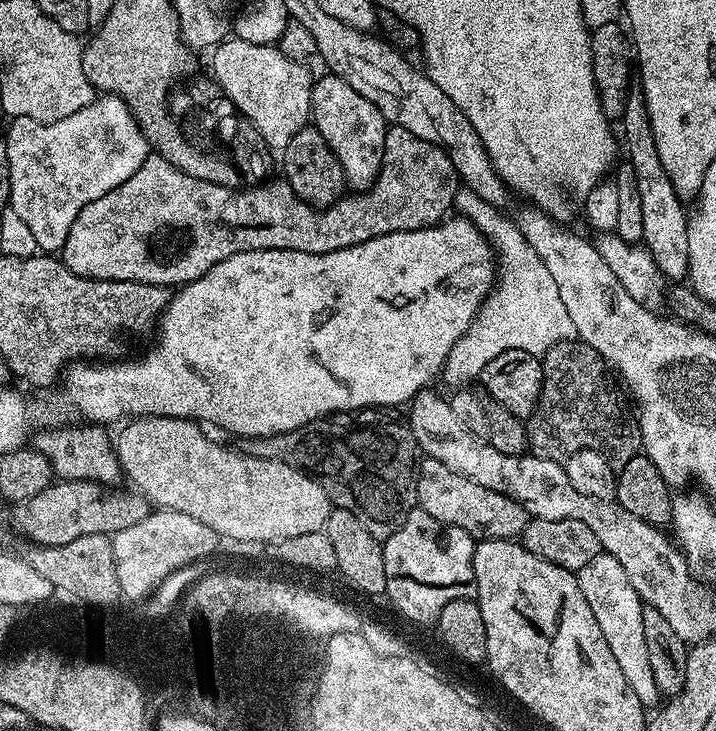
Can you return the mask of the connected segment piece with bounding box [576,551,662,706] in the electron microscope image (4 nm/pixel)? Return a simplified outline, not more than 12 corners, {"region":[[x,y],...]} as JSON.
{"region":[[618,558],[580,568],[598,630],[638,702],[659,705],[642,638],[645,605]]}

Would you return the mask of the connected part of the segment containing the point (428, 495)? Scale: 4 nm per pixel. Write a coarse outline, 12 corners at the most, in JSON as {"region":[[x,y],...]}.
{"region":[[427,458],[416,503],[477,541],[516,540],[514,498]]}

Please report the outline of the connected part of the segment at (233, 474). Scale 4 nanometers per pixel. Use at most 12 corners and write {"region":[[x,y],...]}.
{"region":[[137,416],[114,436],[129,485],[255,546],[321,531],[317,480]]}

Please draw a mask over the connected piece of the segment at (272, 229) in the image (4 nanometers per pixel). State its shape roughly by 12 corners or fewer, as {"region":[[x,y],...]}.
{"region":[[388,129],[365,192],[312,208],[149,154],[74,218],[82,278],[183,286],[239,252],[433,228],[458,177]]}

